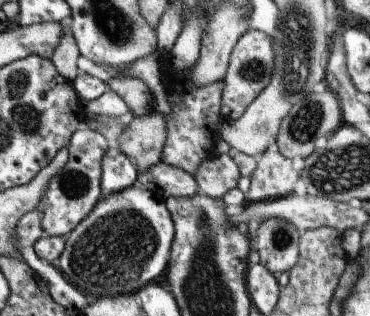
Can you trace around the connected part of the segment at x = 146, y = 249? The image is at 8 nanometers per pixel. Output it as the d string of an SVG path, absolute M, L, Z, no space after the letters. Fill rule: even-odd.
M136 182L98 200L92 211L64 237L63 250L52 264L73 286L104 288L106 294L135 294L165 273L173 223L164 200Z

